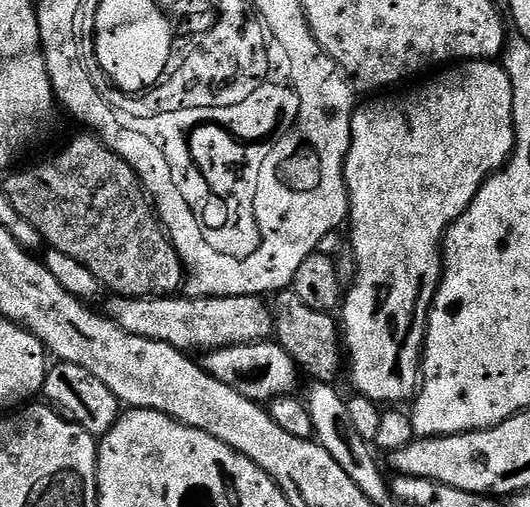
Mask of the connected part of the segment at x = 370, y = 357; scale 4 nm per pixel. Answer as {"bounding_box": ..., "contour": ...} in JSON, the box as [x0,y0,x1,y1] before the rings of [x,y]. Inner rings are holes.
{"bounding_box":[339,59,514,405],"contour":[[[474,59],[472,61],[458,62],[458,67],[449,65],[438,79],[433,79],[430,83],[422,85],[418,91],[409,91],[406,95],[397,95],[394,99],[377,99],[374,103],[365,103],[354,110],[347,123],[347,132],[351,135],[349,142],[349,152],[345,158],[345,188],[349,191],[349,213],[347,216],[348,226],[353,226],[351,234],[351,254],[357,262],[357,280],[353,283],[353,288],[348,288],[343,302],[339,308],[339,326],[343,336],[343,351],[347,356],[347,375],[353,378],[353,391],[358,396],[365,396],[372,399],[378,405],[397,405],[404,395],[412,396],[419,387],[419,368],[421,366],[421,352],[425,346],[425,325],[429,318],[429,306],[433,304],[433,298],[437,292],[437,286],[441,284],[441,269],[443,266],[443,253],[441,250],[442,241],[445,233],[455,220],[471,205],[473,198],[479,193],[479,189],[485,184],[488,176],[498,172],[506,163],[514,149],[514,133],[512,123],[512,89],[511,81],[504,71],[502,64],[497,61],[487,59]],[[401,115],[422,115],[429,119],[433,127],[425,131],[426,147],[425,151],[433,155],[433,167],[437,170],[437,175],[441,180],[438,181],[438,191],[430,199],[421,200],[419,196],[413,195],[412,175],[417,175],[420,171],[425,171],[429,167],[429,159],[425,155],[412,155],[409,151],[401,151]]]}

